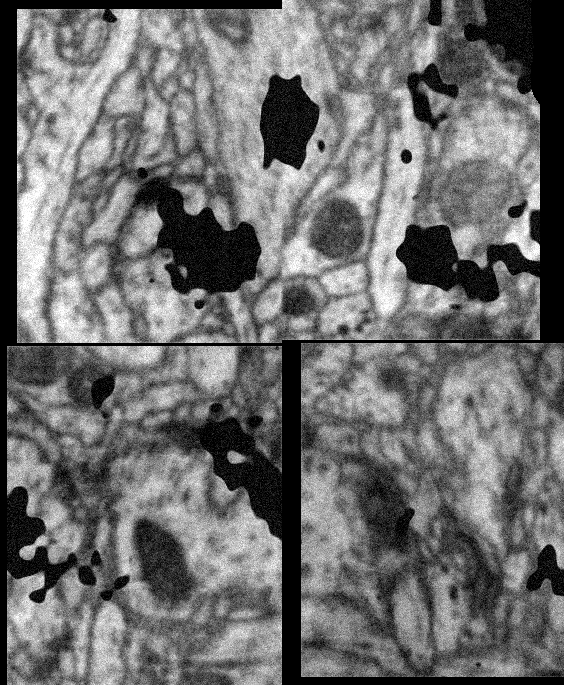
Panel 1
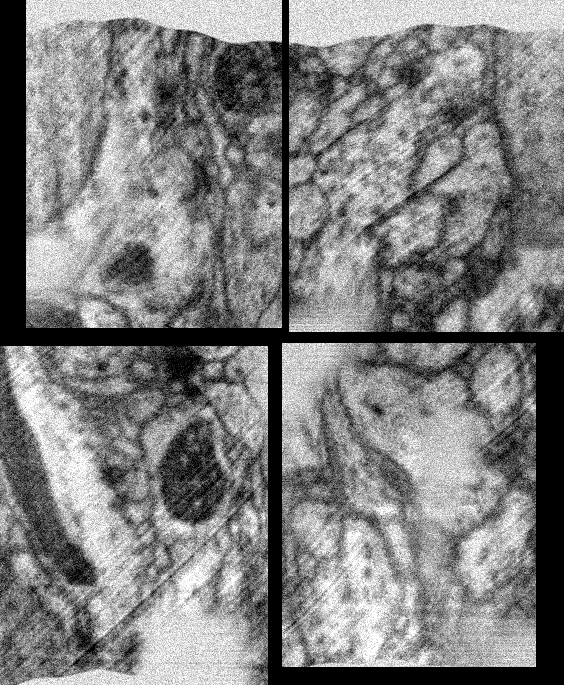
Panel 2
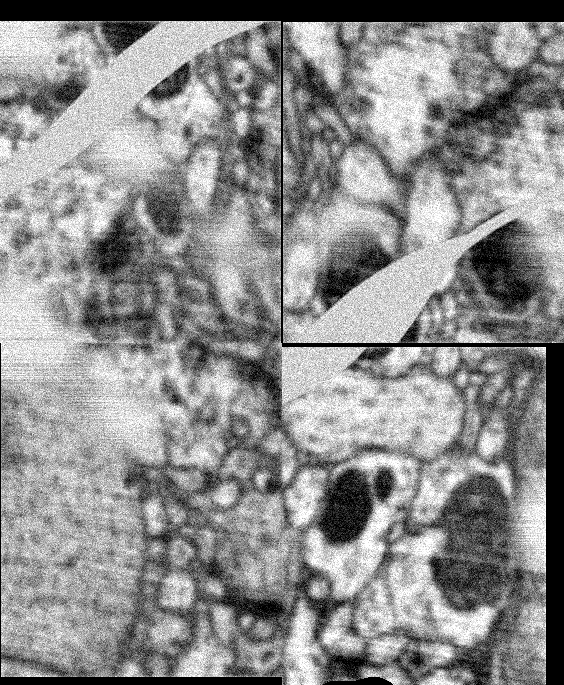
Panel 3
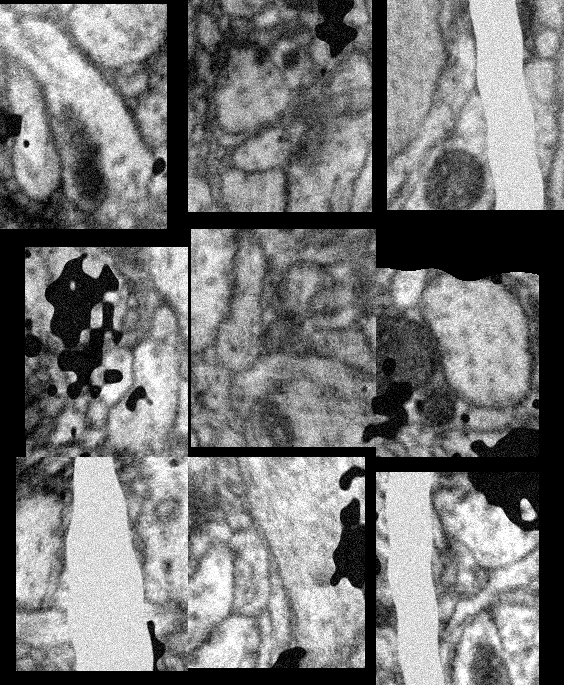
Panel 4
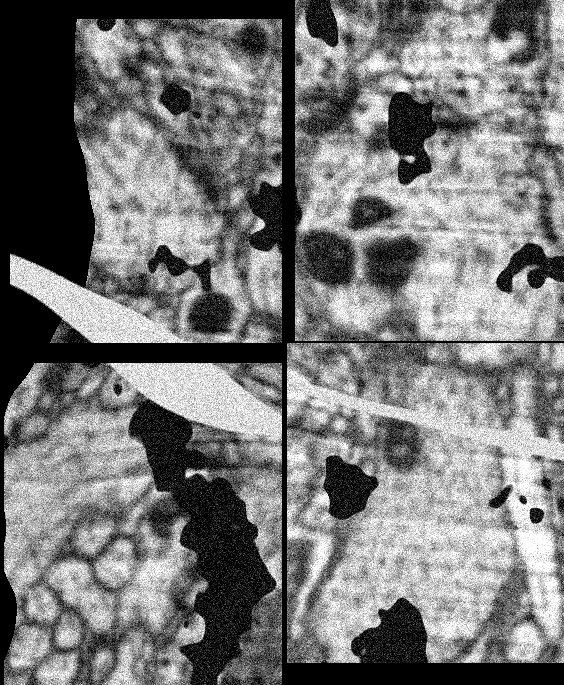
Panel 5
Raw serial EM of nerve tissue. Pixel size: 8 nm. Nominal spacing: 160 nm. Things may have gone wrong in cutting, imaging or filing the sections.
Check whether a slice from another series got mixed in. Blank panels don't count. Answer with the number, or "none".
none

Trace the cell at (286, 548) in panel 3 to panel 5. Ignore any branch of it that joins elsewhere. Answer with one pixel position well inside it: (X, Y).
(67, 631)

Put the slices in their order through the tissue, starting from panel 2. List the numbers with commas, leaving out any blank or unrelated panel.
2, 4, 1, 5, 3

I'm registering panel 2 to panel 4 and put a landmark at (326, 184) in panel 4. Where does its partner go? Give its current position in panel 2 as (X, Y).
(361, 194)

